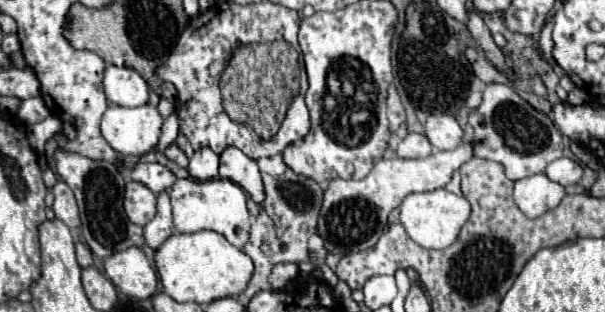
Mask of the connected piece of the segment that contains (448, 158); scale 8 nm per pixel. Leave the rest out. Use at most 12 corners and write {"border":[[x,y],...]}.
{"border":[[381,158],[363,180],[331,180],[317,232],[331,254],[379,240],[407,194],[445,188],[473,158]]}

